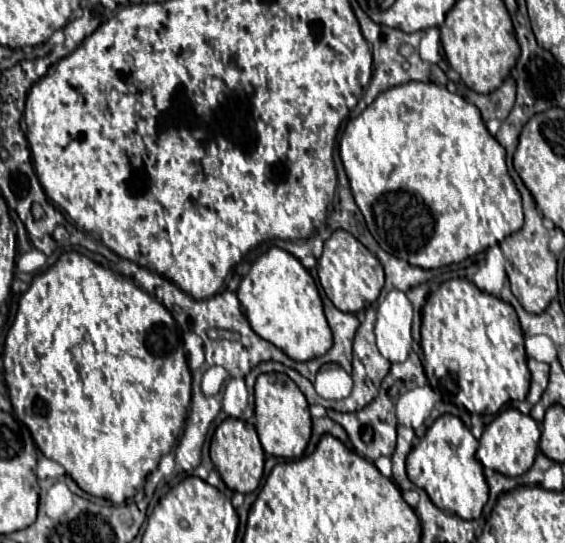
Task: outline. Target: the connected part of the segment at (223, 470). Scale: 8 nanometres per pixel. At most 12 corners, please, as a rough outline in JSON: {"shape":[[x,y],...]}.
{"shape":[[226,418],[210,458],[230,490],[258,488],[264,450],[252,424]]}

